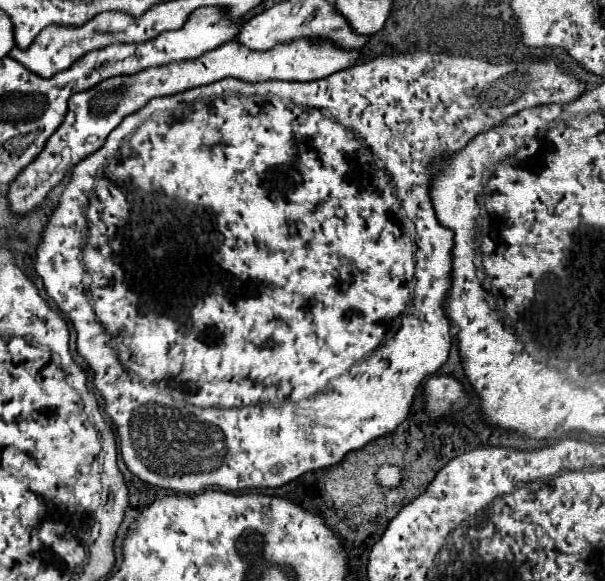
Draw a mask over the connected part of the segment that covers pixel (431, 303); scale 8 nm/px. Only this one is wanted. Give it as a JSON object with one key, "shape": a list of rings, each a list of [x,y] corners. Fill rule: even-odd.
{"shape":[[[415,50],[415,52],[407,52],[407,54],[393,54],[393,56],[377,56],[377,58],[373,58],[373,60],[367,60],[367,62],[361,62],[361,64],[355,64],[355,66],[351,66],[351,68],[347,68],[347,70],[341,70],[341,72],[335,72],[335,74],[331,74],[331,76],[327,76],[327,78],[321,78],[321,80],[313,80],[313,82],[283,82],[283,80],[271,80],[271,82],[255,82],[255,84],[251,84],[251,82],[241,82],[241,80],[235,80],[235,78],[225,78],[225,80],[219,80],[219,82],[215,82],[215,84],[209,84],[209,86],[201,86],[201,88],[193,88],[193,90],[189,90],[189,92],[183,92],[183,94],[175,94],[175,96],[167,96],[167,98],[155,98],[155,100],[151,100],[151,102],[149,102],[149,104],[147,104],[147,106],[145,106],[145,108],[143,108],[143,110],[139,110],[139,112],[135,112],[135,114],[131,114],[131,116],[129,116],[129,118],[125,118],[125,120],[123,120],[123,122],[121,122],[121,126],[119,126],[119,128],[117,128],[117,130],[115,130],[115,132],[113,132],[113,134],[111,134],[111,136],[109,136],[109,138],[107,138],[107,144],[105,144],[105,146],[103,146],[103,148],[99,148],[99,152],[95,152],[95,154],[91,154],[91,156],[87,156],[87,158],[85,158],[85,160],[83,160],[83,162],[79,162],[79,164],[75,164],[75,166],[73,166],[73,170],[71,170],[71,180],[69,180],[69,184],[67,184],[67,186],[65,186],[65,192],[63,192],[63,194],[61,194],[61,198],[59,198],[59,206],[57,206],[57,208],[55,208],[55,210],[53,210],[53,214],[51,214],[51,218],[49,218],[49,222],[47,222],[47,226],[45,226],[45,228],[43,228],[43,232],[41,232],[41,238],[39,238],[39,244],[37,244],[37,254],[35,254],[35,272],[37,272],[37,274],[39,274],[39,276],[41,276],[41,280],[43,280],[43,286],[45,286],[45,290],[47,290],[47,294],[49,294],[49,296],[51,296],[51,298],[53,298],[53,300],[55,300],[55,302],[57,302],[57,306],[59,306],[59,308],[61,308],[61,313],[62,313],[62,314],[63,314],[63,316],[65,316],[65,317],[66,317],[66,318],[67,318],[67,319],[69,319],[69,321],[70,321],[70,322],[73,322],[73,326],[75,326],[75,330],[77,330],[77,350],[79,350],[79,354],[81,354],[81,356],[83,356],[83,360],[85,360],[85,362],[87,362],[87,364],[89,364],[89,368],[91,368],[91,370],[93,370],[93,372],[95,372],[95,380],[93,380],[93,382],[95,382],[95,386],[97,386],[97,388],[99,388],[99,390],[101,390],[101,394],[103,394],[103,398],[105,398],[105,404],[107,404],[107,406],[105,406],[105,412],[107,412],[107,414],[109,414],[109,418],[111,418],[111,420],[113,420],[113,426],[115,426],[115,430],[117,430],[117,436],[119,436],[119,448],[121,448],[121,456],[123,456],[123,460],[125,460],[125,464],[127,464],[127,468],[129,468],[129,470],[131,470],[131,472],[133,472],[133,474],[135,474],[135,476],[137,476],[137,478],[139,478],[139,480],[143,480],[143,482],[147,482],[147,484],[151,484],[151,486],[157,486],[157,488],[165,488],[165,490],[173,490],[173,492],[179,492],[179,494],[199,494],[199,492],[203,492],[203,490],[209,490],[209,488],[219,488],[219,490],[225,490],[225,492],[243,492],[243,490],[263,490],[263,488],[279,488],[279,486],[283,486],[283,484],[287,484],[287,482],[293,482],[293,480],[295,480],[295,478],[299,478],[299,476],[301,476],[301,474],[305,474],[305,472],[311,472],[311,470],[319,470],[319,468],[325,468],[325,466],[333,466],[333,464],[337,464],[337,462],[339,462],[339,460],[343,460],[343,456],[345,456],[345,454],[347,454],[347,452],[351,452],[351,450],[359,450],[359,448],[361,448],[361,446],[365,446],[365,444],[369,444],[369,442],[373,442],[373,440],[377,440],[377,438],[383,438],[383,436],[387,436],[387,434],[391,434],[391,432],[395,432],[395,430],[397,430],[397,426],[399,426],[399,424],[401,424],[401,422],[405,422],[405,420],[407,420],[407,418],[409,418],[409,414],[411,414],[411,406],[413,406],[413,402],[415,402],[415,394],[417,394],[417,388],[419,388],[419,386],[421,386],[421,382],[423,382],[423,380],[427,380],[427,378],[431,378],[431,376],[433,376],[433,374],[437,374],[437,370],[439,370],[439,368],[441,368],[441,366],[443,366],[443,364],[445,364],[445,362],[447,362],[447,354],[449,354],[449,348],[451,348],[451,332],[449,332],[449,320],[447,320],[447,318],[445,318],[445,312],[443,312],[443,300],[445,300],[445,294],[447,294],[447,290],[449,290],[449,286],[451,286],[451,278],[449,278],[449,274],[451,274],[451,248],[453,248],[453,232],[451,232],[451,230],[447,230],[447,228],[443,228],[443,226],[441,226],[441,224],[439,224],[439,222],[437,222],[437,218],[435,218],[435,210],[433,210],[433,204],[431,204],[431,198],[429,198],[429,190],[427,190],[427,186],[429,186],[429,178],[431,178],[431,170],[429,170],[429,164],[431,164],[431,162],[433,162],[433,160],[443,160],[443,158],[447,158],[447,156],[450,156],[450,154],[451,154],[451,152],[457,152],[457,150],[461,150],[461,148],[463,148],[463,146],[465,146],[465,144],[467,144],[467,142],[469,142],[469,140],[471,140],[471,138],[473,138],[473,136],[477,136],[477,134],[479,134],[479,132],[483,132],[483,130],[489,130],[489,128],[493,128],[493,126],[497,126],[497,124],[501,124],[501,122],[503,122],[503,120],[505,120],[505,118],[507,118],[507,116],[513,116],[513,114],[515,114],[515,112],[519,112],[519,110],[525,110],[525,108],[531,108],[531,106],[541,106],[541,104],[553,104],[553,102],[557,102],[557,104],[567,104],[567,102],[571,102],[571,100],[575,100],[575,98],[577,98],[577,96],[579,96],[579,94],[583,94],[583,92],[585,92],[585,82],[583,82],[583,80],[581,80],[581,78],[579,78],[579,76],[575,76],[575,74],[571,74],[571,72],[567,72],[567,70],[565,70],[565,64],[563,64],[563,62],[561,62],[561,60],[559,60],[559,58],[557,58],[557,56],[547,56],[547,58],[541,58],[541,60],[533,60],[533,62],[531,62],[531,60],[523,60],[523,62],[501,62],[501,64],[493,64],[493,62],[487,62],[487,60],[477,60],[477,58],[469,58],[469,56],[451,56],[451,54],[443,54],[443,52],[425,52],[425,50]],[[373,156],[374,156],[374,158],[379,158],[379,160],[381,160],[381,164],[383,164],[383,168],[385,168],[385,170],[387,170],[387,172],[377,172],[377,170],[375,170],[375,162],[373,162]],[[401,208],[405,208],[405,212],[407,212],[407,216],[409,216],[409,218],[411,218],[411,220],[413,220],[413,224],[415,224],[415,232],[417,232],[417,236],[415,236],[415,241],[414,241],[414,242],[411,242],[411,241],[410,241],[410,239],[409,239],[409,237],[408,237],[408,235],[407,235],[407,232],[405,232],[405,226],[403,226],[403,220],[401,220]],[[85,274],[87,274],[87,276],[89,276],[89,280],[87,280],[87,284],[83,284],[83,278],[85,278]],[[412,278],[413,278],[413,280],[412,280],[412,281],[413,281],[413,283],[414,283],[414,284],[415,284],[415,287],[410,287],[410,294],[411,294],[411,300],[410,300],[410,302],[409,302],[409,281],[410,281],[410,280],[411,280],[411,279],[412,279]],[[412,298],[413,298],[413,310],[411,310],[411,314],[409,314],[409,316],[405,316],[405,318],[403,318],[403,324],[401,324],[401,325],[399,325],[399,326],[398,326],[398,327],[397,327],[397,331],[396,331],[396,332],[397,332],[397,334],[395,334],[395,336],[393,336],[393,338],[391,338],[391,340],[387,340],[387,339],[390,339],[390,338],[385,338],[385,334],[387,334],[387,330],[389,330],[389,327],[390,327],[390,326],[392,326],[392,324],[393,324],[393,322],[394,322],[394,321],[393,321],[393,320],[395,320],[395,318],[396,318],[396,319],[399,319],[399,318],[401,318],[401,314],[403,314],[403,312],[405,312],[405,306],[407,306],[407,304],[408,304],[408,305],[410,305],[410,304],[411,304],[411,303],[412,303]],[[165,392],[167,392],[167,394],[169,394],[169,396],[181,396],[181,402],[185,402],[185,404],[183,404],[183,406],[179,406],[179,398],[173,398],[173,402],[175,402],[175,406],[171,406],[171,398],[167,398],[167,394],[165,394]],[[287,398],[289,398],[289,400],[293,400],[293,402],[285,402],[285,404],[283,404],[283,406],[265,406],[265,408],[263,408],[263,404],[259,404],[259,402],[283,402],[283,400],[287,400]]]}

